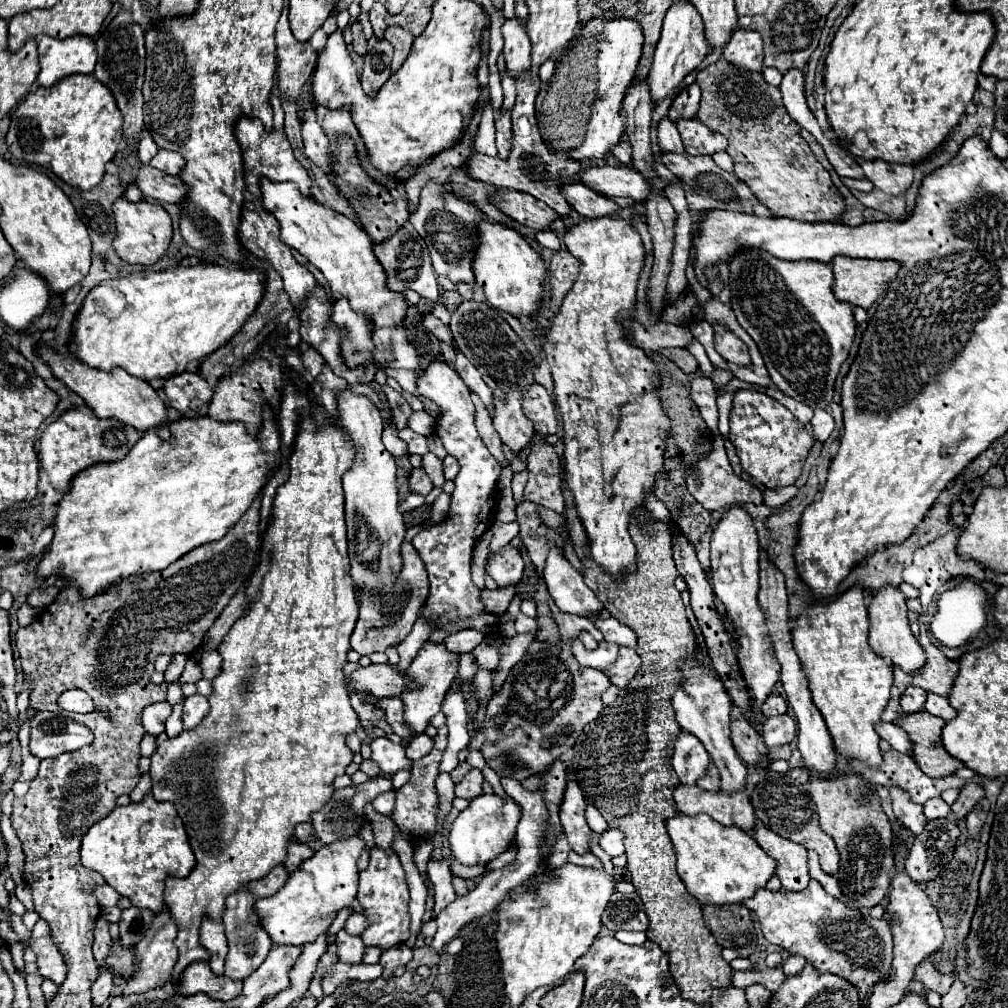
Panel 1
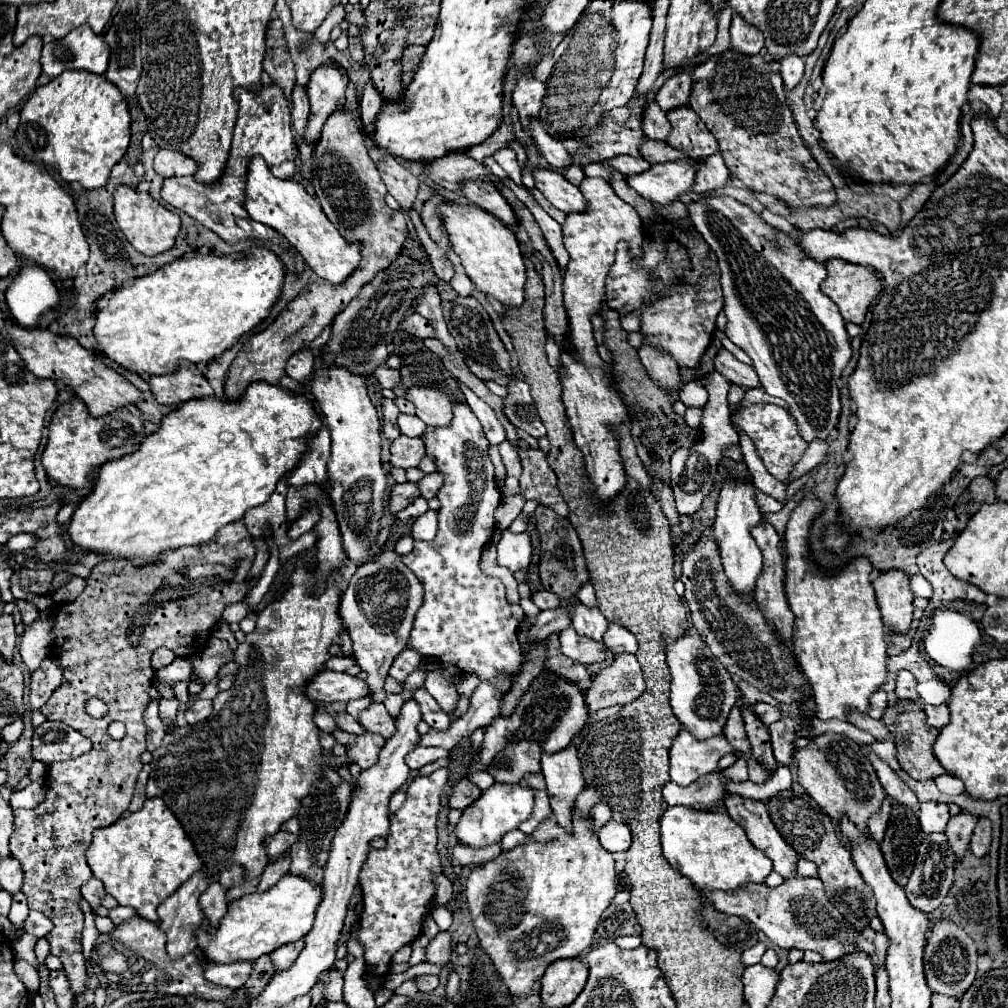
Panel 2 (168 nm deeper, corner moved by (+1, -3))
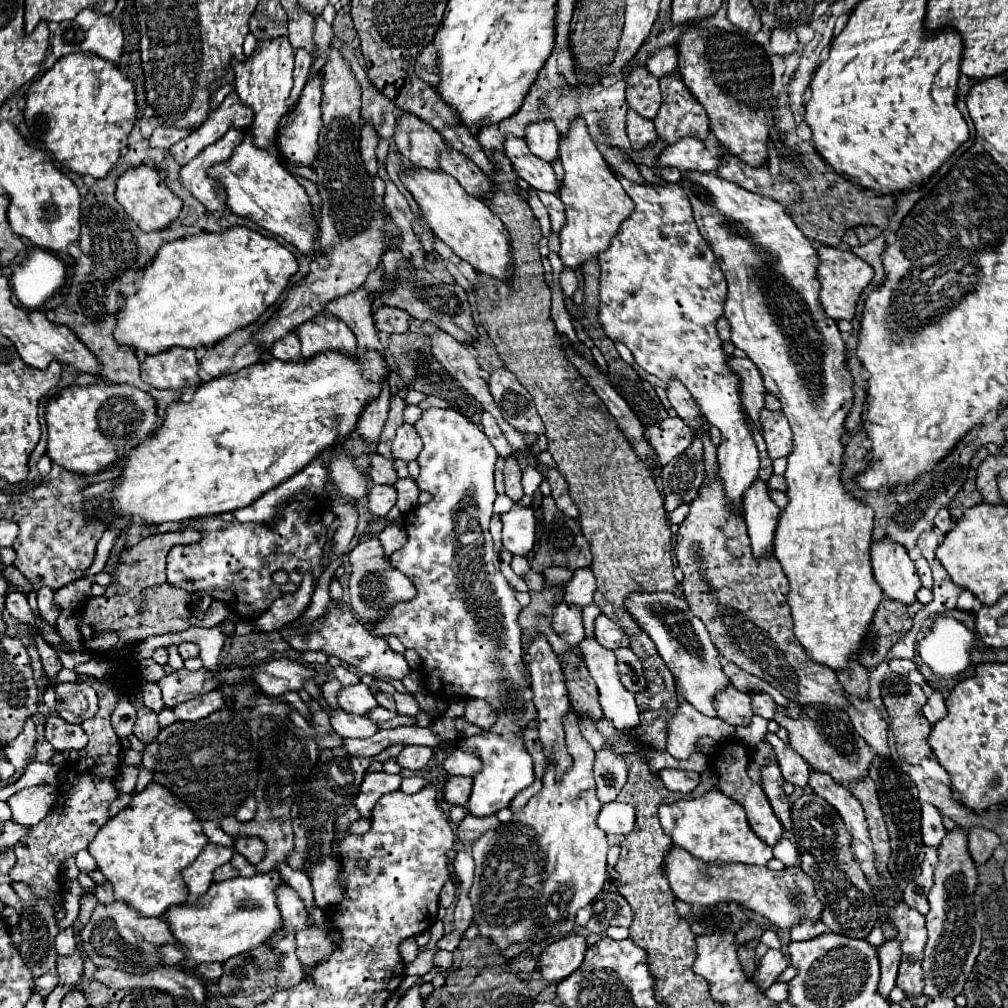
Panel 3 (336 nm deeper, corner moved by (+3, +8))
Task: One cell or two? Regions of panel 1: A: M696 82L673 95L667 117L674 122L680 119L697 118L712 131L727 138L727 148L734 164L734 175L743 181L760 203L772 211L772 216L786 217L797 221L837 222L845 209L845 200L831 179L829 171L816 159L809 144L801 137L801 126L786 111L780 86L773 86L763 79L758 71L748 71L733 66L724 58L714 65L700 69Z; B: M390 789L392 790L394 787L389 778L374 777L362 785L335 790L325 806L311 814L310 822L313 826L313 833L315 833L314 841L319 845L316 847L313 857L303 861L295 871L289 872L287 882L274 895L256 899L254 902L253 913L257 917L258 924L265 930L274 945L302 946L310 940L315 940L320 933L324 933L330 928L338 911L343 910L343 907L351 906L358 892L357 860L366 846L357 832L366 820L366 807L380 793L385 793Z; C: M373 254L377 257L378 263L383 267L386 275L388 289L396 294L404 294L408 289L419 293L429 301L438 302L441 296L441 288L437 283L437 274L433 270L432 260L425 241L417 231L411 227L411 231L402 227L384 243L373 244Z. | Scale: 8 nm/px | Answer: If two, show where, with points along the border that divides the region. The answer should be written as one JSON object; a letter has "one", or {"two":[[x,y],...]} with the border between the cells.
{"A":{"two":[[696,81],[700,90],[696,117]]},"B":{"two":[[357,836],[348,836],[334,842],[319,845]]},"C":"one"}

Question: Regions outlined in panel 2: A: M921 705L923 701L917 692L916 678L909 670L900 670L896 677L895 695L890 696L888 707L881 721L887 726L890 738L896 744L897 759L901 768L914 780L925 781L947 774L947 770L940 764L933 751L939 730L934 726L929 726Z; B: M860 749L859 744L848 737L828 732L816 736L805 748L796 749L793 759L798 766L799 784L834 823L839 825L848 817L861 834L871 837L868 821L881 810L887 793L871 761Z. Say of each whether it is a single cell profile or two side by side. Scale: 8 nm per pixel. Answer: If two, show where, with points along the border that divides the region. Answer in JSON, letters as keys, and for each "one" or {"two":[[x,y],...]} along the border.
{"A":{"two":[[894,696],[910,699],[920,705]]},"B":"one"}

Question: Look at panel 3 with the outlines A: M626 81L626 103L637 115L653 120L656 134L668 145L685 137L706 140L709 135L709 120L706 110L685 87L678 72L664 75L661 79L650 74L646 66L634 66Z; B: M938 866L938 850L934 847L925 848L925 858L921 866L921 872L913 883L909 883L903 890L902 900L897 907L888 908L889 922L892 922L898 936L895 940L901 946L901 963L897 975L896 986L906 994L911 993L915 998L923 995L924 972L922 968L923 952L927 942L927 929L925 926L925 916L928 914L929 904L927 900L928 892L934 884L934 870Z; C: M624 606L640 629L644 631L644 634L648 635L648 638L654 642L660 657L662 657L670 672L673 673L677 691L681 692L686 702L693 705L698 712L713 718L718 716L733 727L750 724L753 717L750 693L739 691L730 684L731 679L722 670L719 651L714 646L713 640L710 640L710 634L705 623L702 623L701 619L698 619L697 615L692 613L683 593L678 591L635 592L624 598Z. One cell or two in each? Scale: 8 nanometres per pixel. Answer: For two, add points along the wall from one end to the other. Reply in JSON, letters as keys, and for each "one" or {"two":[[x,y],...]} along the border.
{"A":{"two":[[659,80],[660,106],[653,120]]},"B":{"two":[[902,898],[909,906],[924,916]]},"C":{"two":[[729,684],[720,689],[712,698],[713,707],[717,715]]}}

